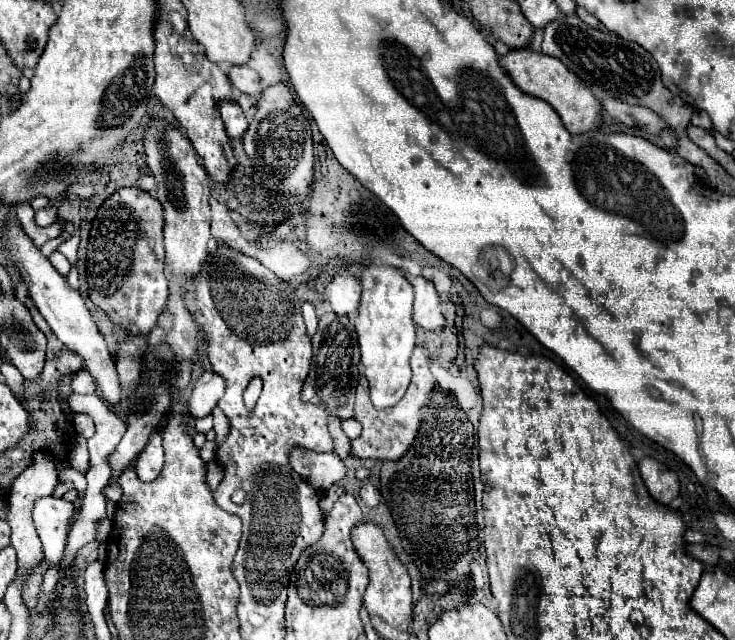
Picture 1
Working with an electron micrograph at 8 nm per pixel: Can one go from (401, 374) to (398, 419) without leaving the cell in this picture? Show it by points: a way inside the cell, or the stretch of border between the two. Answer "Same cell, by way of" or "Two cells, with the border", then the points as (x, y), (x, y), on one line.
Two cells, with the border (363, 375), (368, 381), (370, 400), (373, 407), (379, 411), (394, 407), (405, 396), (410, 385), (412, 379), (410, 360), (416, 344)

